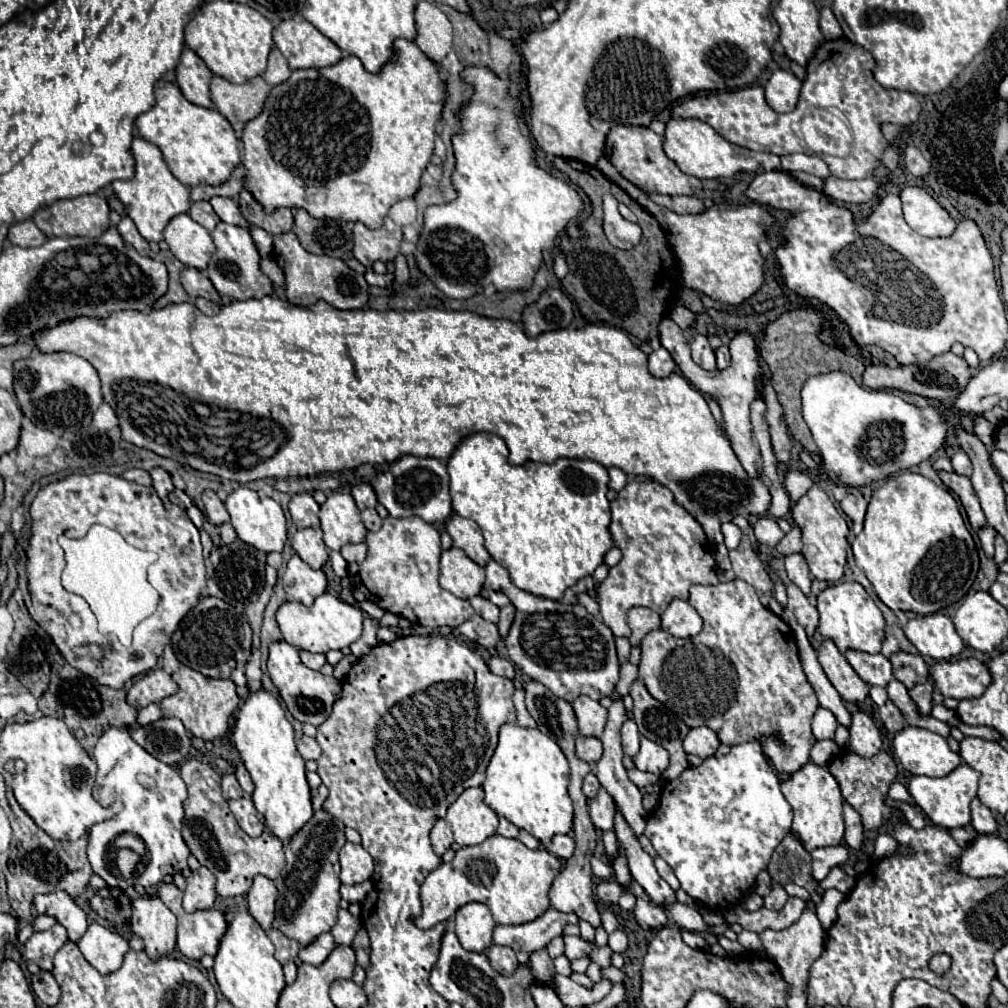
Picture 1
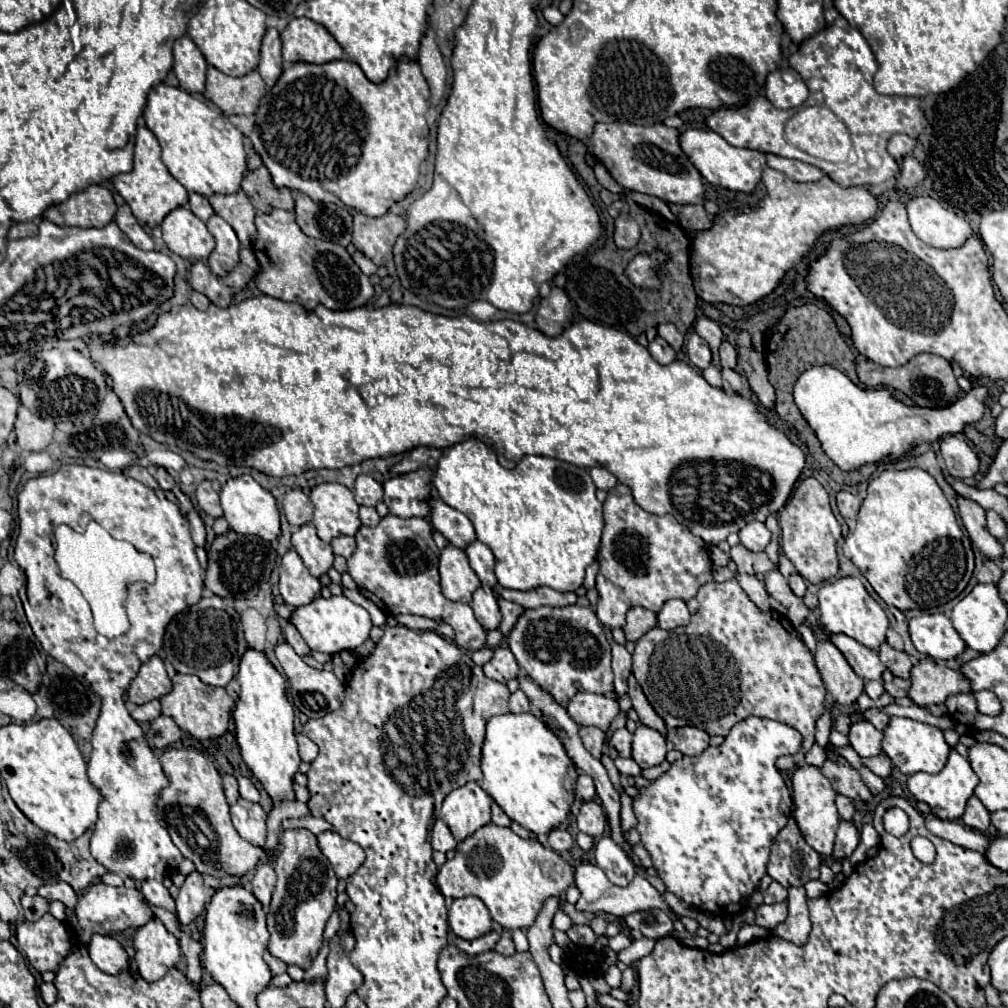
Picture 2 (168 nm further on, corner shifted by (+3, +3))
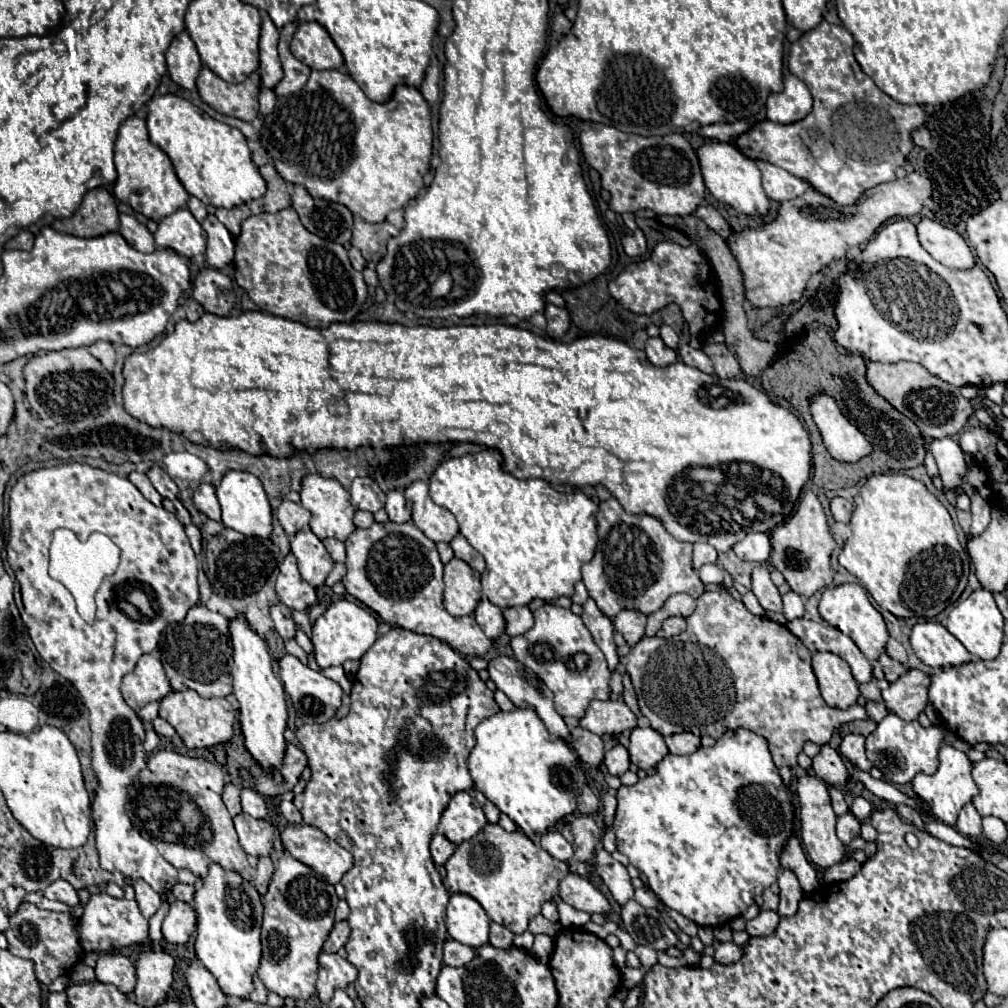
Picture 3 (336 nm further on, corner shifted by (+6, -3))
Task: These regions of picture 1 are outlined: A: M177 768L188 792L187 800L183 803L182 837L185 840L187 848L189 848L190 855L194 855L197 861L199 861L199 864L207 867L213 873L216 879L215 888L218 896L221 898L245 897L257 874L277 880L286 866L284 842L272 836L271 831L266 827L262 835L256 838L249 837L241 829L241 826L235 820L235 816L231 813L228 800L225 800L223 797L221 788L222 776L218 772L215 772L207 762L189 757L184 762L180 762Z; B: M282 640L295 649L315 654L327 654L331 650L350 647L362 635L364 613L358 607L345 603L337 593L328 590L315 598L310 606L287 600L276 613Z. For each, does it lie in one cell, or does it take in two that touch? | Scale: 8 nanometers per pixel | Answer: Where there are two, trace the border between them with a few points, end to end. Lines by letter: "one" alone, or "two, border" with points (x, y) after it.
A: one
B: one

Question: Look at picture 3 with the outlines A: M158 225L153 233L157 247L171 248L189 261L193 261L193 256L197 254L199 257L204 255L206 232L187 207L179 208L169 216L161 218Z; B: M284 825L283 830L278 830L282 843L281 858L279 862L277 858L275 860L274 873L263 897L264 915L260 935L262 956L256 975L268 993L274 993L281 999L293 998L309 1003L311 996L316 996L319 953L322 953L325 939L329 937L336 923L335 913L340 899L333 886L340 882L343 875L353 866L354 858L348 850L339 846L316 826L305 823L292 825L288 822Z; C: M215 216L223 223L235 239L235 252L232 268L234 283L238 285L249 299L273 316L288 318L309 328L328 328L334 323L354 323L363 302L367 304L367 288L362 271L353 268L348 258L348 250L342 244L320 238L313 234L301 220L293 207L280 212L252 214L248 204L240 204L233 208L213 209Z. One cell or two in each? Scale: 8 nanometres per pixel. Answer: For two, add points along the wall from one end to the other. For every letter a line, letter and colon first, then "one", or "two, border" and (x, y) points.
A: one
B: two, border (281, 850), (287, 851), (315, 872), (320, 873), (333, 885)
C: two, border (252, 214), (239, 225), (239, 231), (234, 237)

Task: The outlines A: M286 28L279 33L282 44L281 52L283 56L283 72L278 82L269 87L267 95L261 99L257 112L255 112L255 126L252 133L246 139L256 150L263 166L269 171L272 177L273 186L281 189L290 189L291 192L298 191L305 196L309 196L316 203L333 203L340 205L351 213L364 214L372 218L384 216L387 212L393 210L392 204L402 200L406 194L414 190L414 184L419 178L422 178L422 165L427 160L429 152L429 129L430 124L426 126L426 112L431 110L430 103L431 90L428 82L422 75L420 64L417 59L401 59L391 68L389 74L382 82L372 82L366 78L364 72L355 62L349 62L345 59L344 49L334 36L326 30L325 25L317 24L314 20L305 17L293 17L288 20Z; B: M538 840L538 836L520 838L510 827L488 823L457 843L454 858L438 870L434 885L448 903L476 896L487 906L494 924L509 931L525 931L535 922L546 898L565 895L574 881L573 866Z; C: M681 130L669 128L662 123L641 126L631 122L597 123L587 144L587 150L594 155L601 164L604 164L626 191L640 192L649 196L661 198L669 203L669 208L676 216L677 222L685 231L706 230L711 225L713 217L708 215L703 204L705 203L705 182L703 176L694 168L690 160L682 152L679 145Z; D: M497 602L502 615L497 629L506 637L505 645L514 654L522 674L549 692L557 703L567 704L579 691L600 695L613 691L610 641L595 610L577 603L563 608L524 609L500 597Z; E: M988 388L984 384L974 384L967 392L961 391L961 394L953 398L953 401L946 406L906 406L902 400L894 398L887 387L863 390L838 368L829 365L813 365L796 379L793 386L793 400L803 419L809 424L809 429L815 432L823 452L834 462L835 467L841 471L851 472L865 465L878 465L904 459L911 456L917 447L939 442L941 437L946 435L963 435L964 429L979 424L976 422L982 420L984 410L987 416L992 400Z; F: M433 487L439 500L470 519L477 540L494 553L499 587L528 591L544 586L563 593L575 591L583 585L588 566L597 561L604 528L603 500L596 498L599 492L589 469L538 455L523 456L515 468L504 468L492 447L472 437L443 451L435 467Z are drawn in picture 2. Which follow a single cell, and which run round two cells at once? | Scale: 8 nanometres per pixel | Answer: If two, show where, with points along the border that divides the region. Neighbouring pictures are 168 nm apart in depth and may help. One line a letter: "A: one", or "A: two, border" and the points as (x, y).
A: two, border (344, 59), (333, 59), (319, 64), (303, 61), (284, 64)
B: one
C: two, border (669, 204), (686, 202), (702, 205)
D: two, border (524, 609), (511, 627), (507, 637)
E: one
F: one

